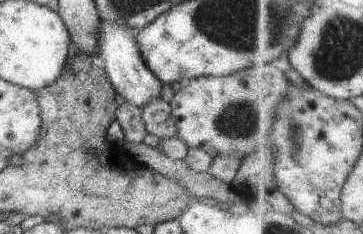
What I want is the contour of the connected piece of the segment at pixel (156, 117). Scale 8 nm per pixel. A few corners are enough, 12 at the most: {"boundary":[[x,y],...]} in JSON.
{"boundary":[[159,96],[141,109],[146,133],[176,137],[170,105]]}

